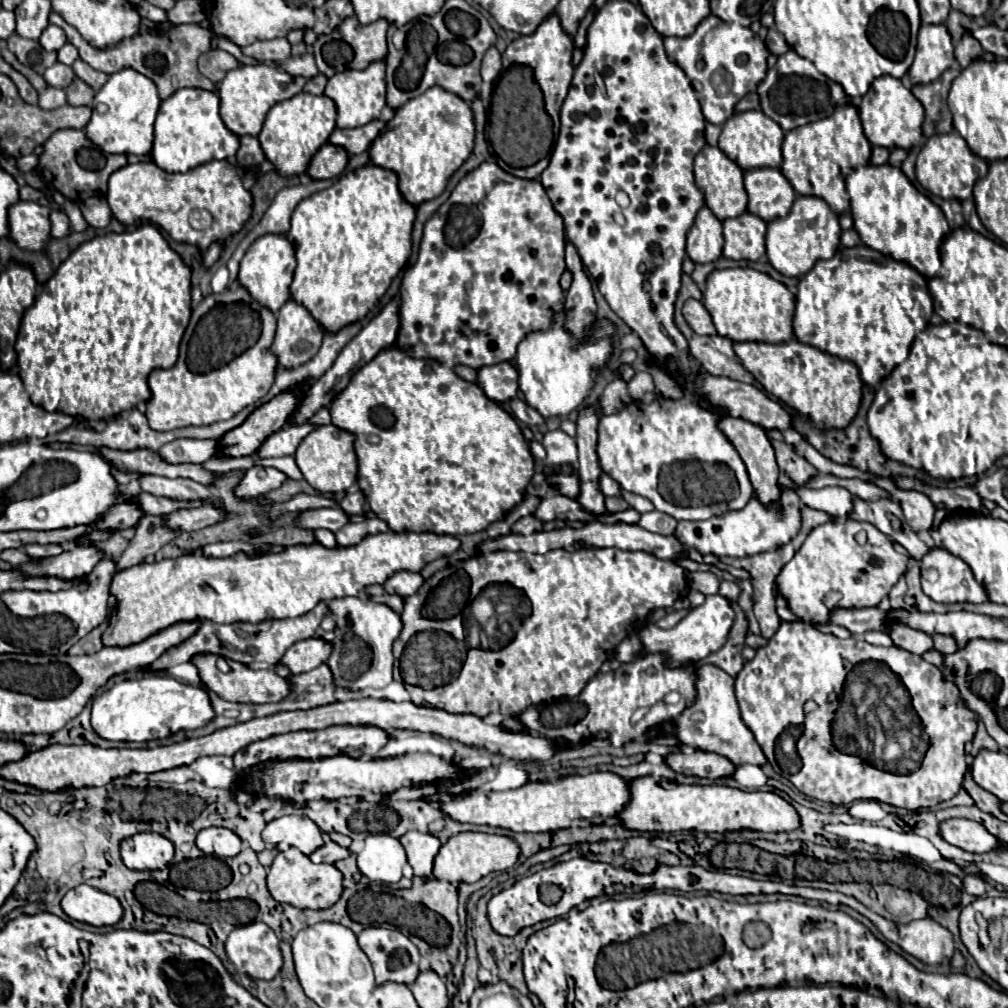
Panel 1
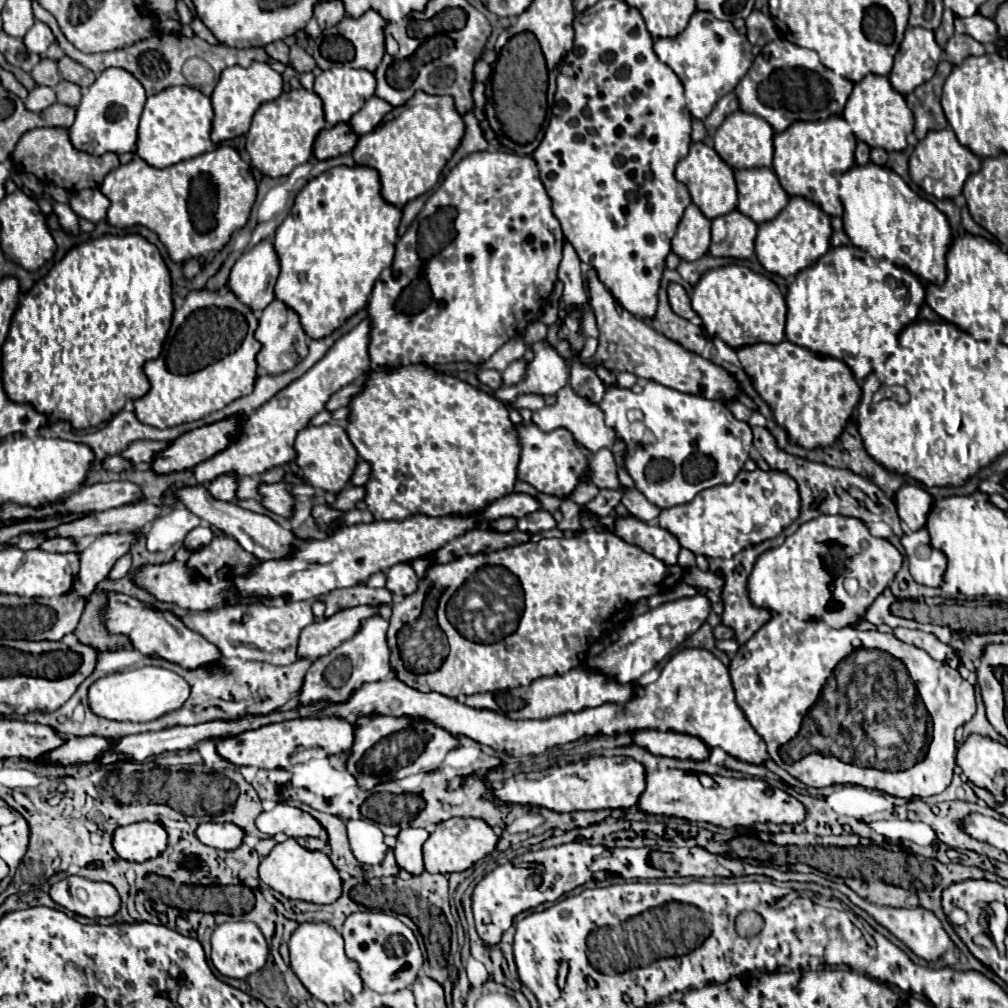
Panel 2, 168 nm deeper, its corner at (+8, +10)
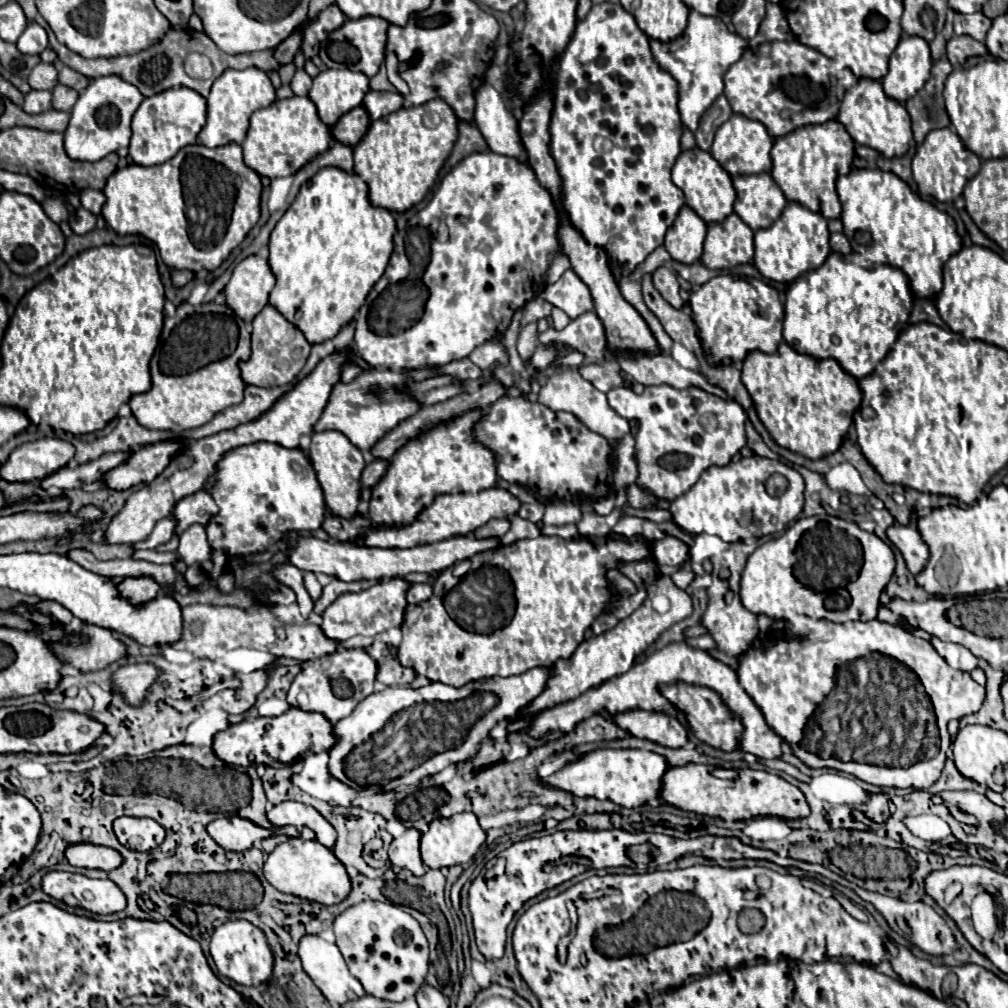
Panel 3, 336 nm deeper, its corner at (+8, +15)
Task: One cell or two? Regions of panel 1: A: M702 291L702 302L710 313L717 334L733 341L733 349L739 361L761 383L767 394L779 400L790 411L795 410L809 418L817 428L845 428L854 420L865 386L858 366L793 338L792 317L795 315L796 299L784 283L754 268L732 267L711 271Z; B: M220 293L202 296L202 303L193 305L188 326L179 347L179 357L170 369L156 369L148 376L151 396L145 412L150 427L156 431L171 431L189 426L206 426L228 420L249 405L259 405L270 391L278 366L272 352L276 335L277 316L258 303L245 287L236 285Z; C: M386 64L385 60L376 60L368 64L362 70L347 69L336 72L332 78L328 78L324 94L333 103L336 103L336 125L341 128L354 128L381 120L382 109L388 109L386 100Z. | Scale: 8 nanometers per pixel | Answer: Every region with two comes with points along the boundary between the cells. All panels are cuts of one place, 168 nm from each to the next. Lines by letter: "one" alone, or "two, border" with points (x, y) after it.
A: two, border (793, 338), (782, 342), (757, 340), (733, 342)
B: one
C: one

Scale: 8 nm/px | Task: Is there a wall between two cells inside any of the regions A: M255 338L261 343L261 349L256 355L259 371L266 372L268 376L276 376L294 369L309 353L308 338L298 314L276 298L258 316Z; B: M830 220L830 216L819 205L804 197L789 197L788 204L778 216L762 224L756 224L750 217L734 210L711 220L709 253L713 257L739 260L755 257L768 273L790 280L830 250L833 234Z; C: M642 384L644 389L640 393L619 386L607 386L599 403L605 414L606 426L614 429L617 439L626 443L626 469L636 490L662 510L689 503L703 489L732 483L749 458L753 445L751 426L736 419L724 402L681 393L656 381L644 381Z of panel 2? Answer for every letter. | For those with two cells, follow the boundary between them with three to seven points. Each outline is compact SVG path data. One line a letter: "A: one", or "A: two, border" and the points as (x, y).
A: one
B: two, border (758, 224), (754, 237), (754, 256)
C: one

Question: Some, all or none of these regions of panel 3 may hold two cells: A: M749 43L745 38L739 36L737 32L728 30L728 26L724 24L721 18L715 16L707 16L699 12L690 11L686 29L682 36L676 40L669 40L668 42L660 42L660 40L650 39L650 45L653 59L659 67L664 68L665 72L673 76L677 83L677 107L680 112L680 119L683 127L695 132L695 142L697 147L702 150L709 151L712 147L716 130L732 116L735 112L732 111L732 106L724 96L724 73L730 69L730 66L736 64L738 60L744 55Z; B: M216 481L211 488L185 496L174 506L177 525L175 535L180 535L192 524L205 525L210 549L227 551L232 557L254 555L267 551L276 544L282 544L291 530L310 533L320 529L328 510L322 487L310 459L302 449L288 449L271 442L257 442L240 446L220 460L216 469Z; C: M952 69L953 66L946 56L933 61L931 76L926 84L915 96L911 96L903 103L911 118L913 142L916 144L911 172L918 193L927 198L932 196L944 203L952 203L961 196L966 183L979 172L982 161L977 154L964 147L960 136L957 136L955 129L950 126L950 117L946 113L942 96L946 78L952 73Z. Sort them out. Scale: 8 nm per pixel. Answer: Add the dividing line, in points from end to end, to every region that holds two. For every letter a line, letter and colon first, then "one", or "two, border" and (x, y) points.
A: two, border (722, 92), (703, 112), (695, 131)
B: two, border (209, 490), (208, 493), (215, 501), (219, 510), (206, 525)
C: two, border (949, 126), (932, 129), (916, 145)

